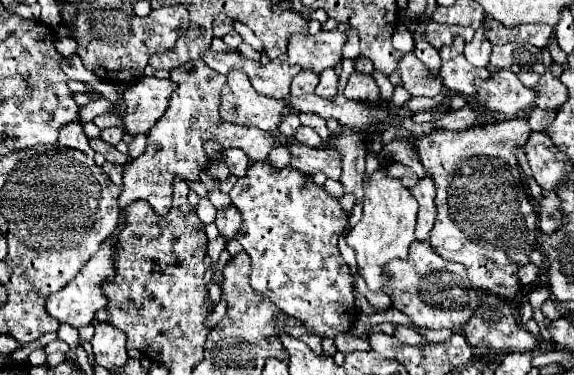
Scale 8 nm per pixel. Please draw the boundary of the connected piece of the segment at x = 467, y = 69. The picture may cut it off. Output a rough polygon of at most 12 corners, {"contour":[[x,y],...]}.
{"contour":[[464,38],[440,50],[440,76],[456,94],[474,94],[474,78],[486,78],[464,58]]}

